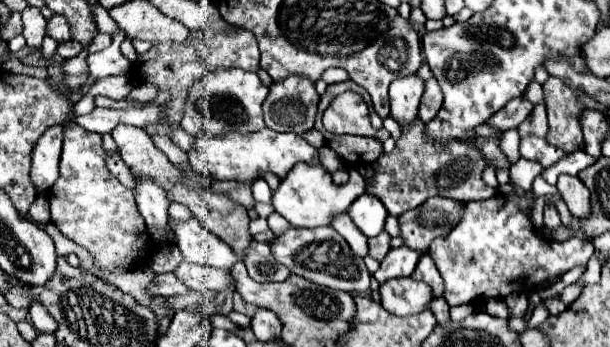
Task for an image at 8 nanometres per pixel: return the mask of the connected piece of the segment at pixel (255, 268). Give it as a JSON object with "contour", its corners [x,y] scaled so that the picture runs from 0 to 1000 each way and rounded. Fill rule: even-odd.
{"contour":[[[415,695],[411,718],[402,741],[402,769],[408,781],[408,798],[431,816],[431,810],[467,810],[474,798],[474,775],[467,764],[451,758],[444,741],[444,718],[438,700]]]}

